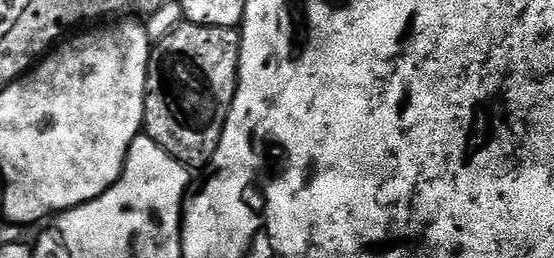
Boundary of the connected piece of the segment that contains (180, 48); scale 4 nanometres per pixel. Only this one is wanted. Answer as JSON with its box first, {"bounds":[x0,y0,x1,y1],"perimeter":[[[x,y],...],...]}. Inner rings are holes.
{"bounds":[144,22,242,169],"perimeter":[[[185,22],[179,23],[179,28],[174,28],[162,41],[153,45],[150,54],[150,69],[148,70],[148,78],[146,79],[146,101],[144,102],[144,132],[145,135],[152,137],[157,144],[172,158],[176,158],[187,169],[202,168],[213,161],[216,154],[216,146],[222,137],[222,131],[226,125],[228,118],[228,110],[234,101],[234,95],[238,89],[238,63],[240,62],[240,46],[242,45],[242,37],[238,28],[221,28],[220,26],[196,26]]]}

